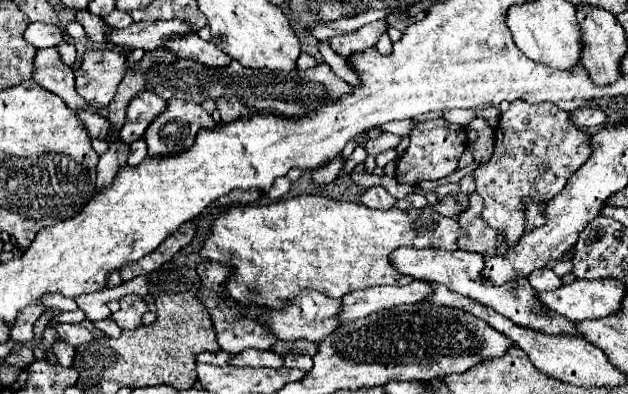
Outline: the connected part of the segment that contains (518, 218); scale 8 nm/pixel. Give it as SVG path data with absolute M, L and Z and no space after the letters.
M522 99L510 103L508 111L500 115L498 127L494 129L496 145L490 161L474 169L476 193L484 199L482 217L484 221L498 229L512 249L522 237L526 213L524 201L548 201L552 199L590 155L592 143L586 131L576 129L570 123L568 113L554 103L530 105Z

